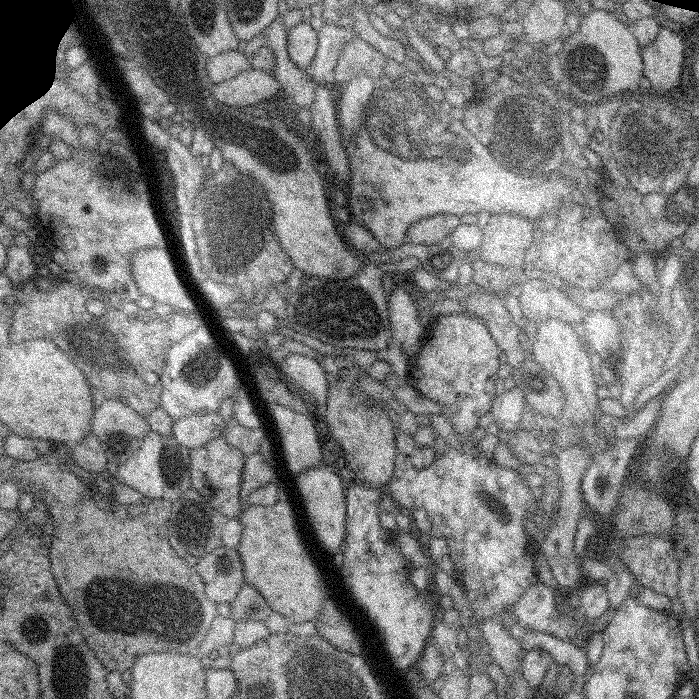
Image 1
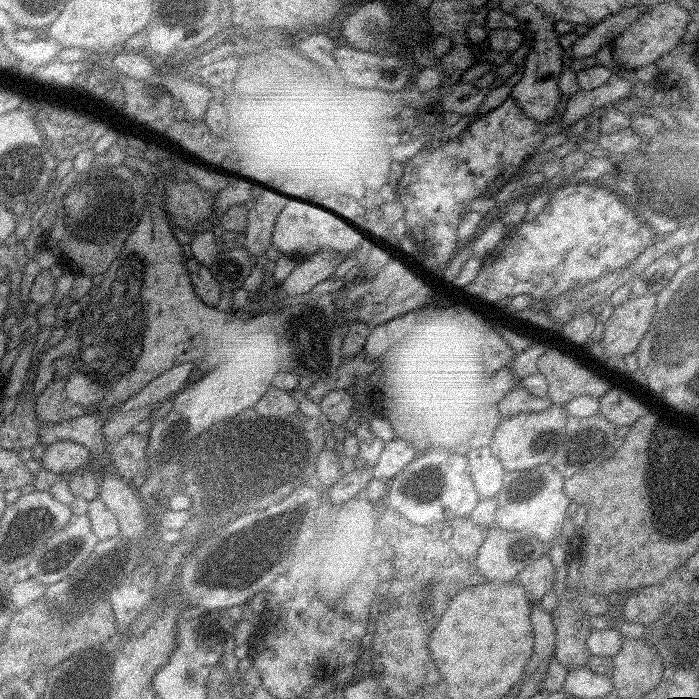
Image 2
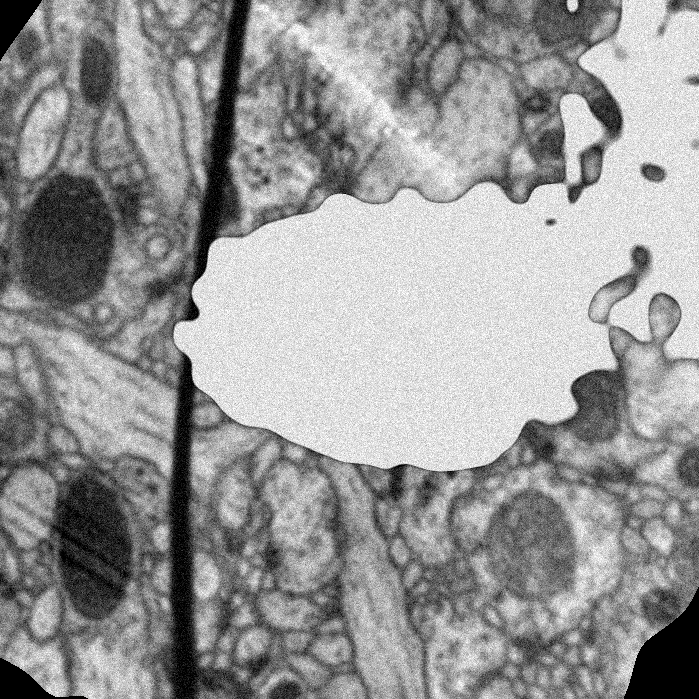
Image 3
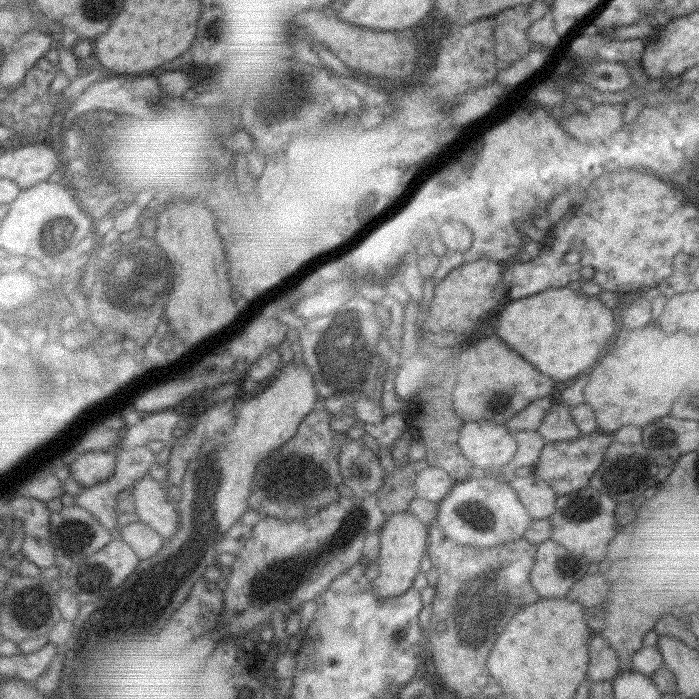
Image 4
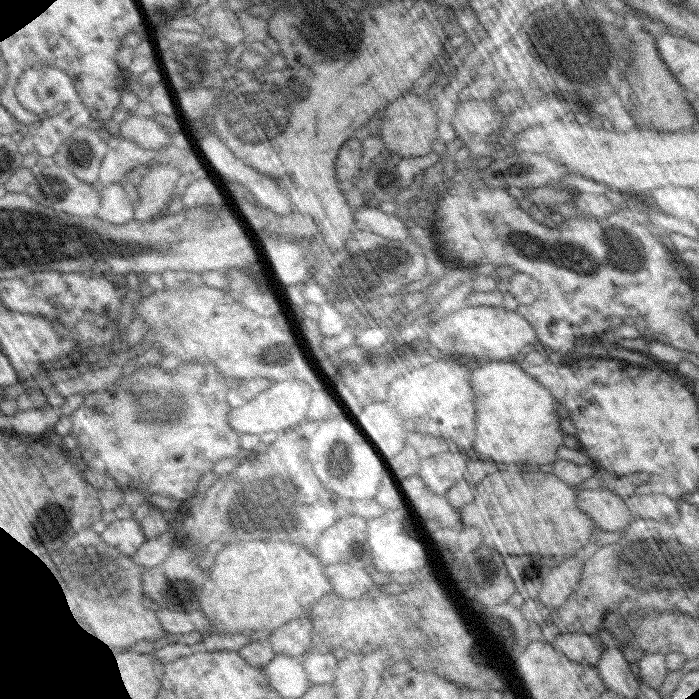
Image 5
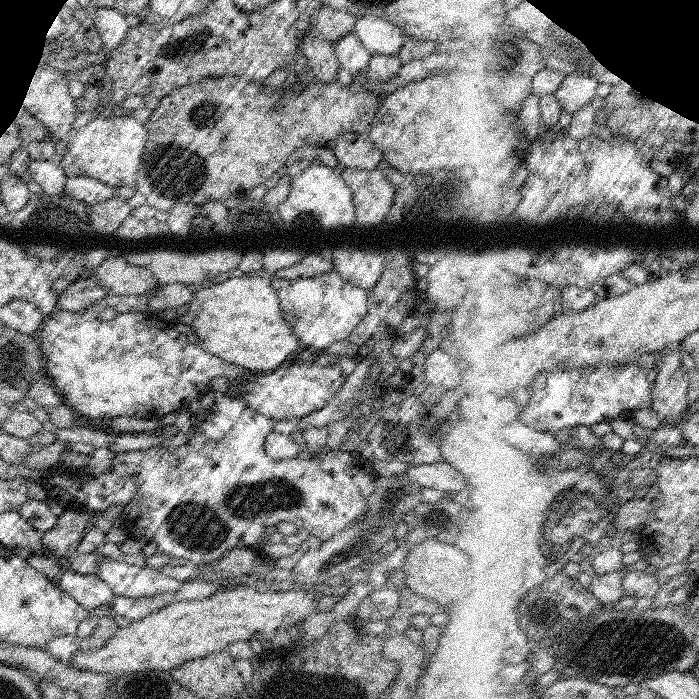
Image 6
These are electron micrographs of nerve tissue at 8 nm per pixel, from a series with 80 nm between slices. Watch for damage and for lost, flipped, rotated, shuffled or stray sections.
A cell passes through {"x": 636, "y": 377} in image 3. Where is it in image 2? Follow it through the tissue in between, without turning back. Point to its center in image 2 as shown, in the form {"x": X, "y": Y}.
{"x": 483, "y": 643}

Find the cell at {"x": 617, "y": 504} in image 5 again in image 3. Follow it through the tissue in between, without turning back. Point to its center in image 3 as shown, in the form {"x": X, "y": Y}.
{"x": 444, "y": 64}

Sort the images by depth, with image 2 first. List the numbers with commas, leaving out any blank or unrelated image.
2, 1, 4, 5, 6, 3

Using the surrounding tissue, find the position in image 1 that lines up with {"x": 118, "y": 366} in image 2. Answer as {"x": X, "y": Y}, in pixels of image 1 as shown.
{"x": 369, "y": 121}

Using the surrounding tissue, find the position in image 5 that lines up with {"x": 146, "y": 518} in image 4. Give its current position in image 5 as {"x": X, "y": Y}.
{"x": 138, "y": 197}

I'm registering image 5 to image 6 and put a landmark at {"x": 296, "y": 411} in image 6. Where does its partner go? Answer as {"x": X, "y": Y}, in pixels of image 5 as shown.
{"x": 492, "y": 313}

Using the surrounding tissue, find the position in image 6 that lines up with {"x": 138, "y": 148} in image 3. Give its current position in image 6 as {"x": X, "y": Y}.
{"x": 215, "y": 643}

